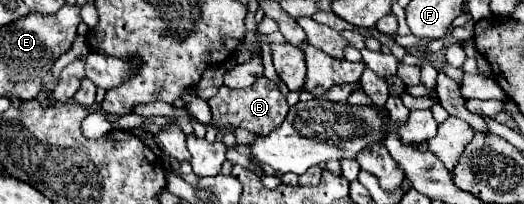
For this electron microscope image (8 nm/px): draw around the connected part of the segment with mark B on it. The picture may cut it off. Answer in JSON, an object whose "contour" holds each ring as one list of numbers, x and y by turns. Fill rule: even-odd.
{"contour":[[265,76,257,78,257,82,253,86,241,88,241,90,221,86,219,92,209,100,209,106,213,110,213,122,221,124,219,130,223,130,223,132,229,126,241,126,253,134,269,134,273,128,277,128,285,120,285,116,289,112,287,98,281,94,279,86]]}

